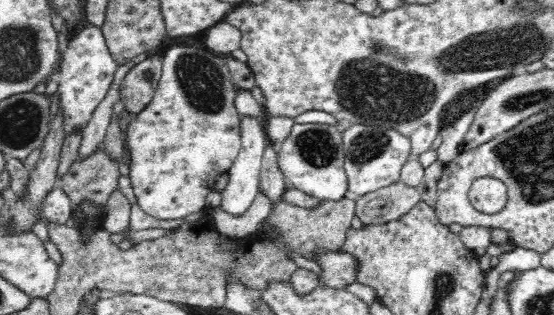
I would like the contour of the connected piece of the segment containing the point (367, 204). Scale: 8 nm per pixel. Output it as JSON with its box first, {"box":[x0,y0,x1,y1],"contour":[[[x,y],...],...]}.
{"box":[355,182,421,224],"contour":[[[401,182],[387,185],[379,190],[358,197],[355,201],[355,214],[365,224],[387,224],[399,220],[418,202],[421,202],[421,189]]]}

